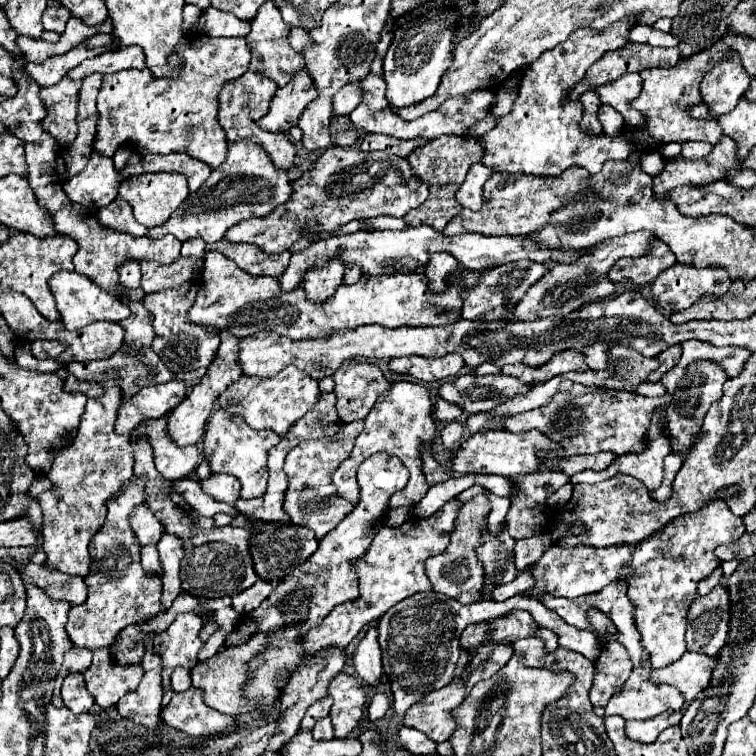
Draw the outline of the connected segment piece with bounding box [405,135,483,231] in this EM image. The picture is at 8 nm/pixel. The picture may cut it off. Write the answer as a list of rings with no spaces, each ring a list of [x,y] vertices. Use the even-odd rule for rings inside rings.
[[[447,135],[447,137],[437,137],[435,141],[429,141],[425,147],[415,149],[409,155],[409,165],[411,169],[423,179],[423,183],[429,187],[429,211],[411,211],[409,217],[405,217],[407,225],[417,227],[417,225],[429,225],[435,231],[441,231],[463,207],[457,203],[455,193],[461,187],[467,169],[477,163],[483,161],[483,151],[481,151],[481,143],[479,139],[473,137],[455,137],[455,135]]]

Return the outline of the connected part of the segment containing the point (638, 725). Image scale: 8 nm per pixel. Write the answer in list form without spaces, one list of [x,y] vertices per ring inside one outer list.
[[[665,711],[663,715],[657,715],[653,719],[641,719],[641,721],[625,721],[625,735],[637,743],[653,743],[657,741],[657,735],[671,727],[679,725],[681,711]]]

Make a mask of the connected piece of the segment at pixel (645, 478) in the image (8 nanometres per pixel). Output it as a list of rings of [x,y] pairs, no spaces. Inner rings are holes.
[[[657,409],[653,413],[653,425],[649,425],[647,431],[647,447],[641,453],[633,455],[620,455],[603,471],[594,472],[591,470],[576,473],[570,477],[573,485],[580,483],[594,484],[618,474],[629,475],[643,481],[643,485],[653,491],[661,485],[663,479],[663,459],[671,453],[669,439],[663,431],[663,425],[659,423],[663,415],[663,409]]]

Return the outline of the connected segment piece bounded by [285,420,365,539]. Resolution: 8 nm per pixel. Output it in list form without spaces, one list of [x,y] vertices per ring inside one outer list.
[[[364,420],[344,423],[340,431],[329,439],[321,441],[301,441],[295,449],[289,451],[285,459],[285,473],[289,477],[289,489],[285,493],[285,511],[295,525],[309,527],[317,539],[323,539],[357,503],[349,503],[337,495],[337,487],[331,483],[333,471],[349,457],[357,436],[364,429]]]

